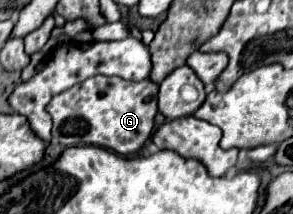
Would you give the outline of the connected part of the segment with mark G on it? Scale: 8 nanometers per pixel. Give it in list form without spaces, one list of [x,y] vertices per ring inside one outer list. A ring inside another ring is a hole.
[[[94,76],[58,94],[48,104],[54,128],[52,138],[62,146],[102,146],[118,154],[134,154],[150,138],[158,114],[158,84]]]

